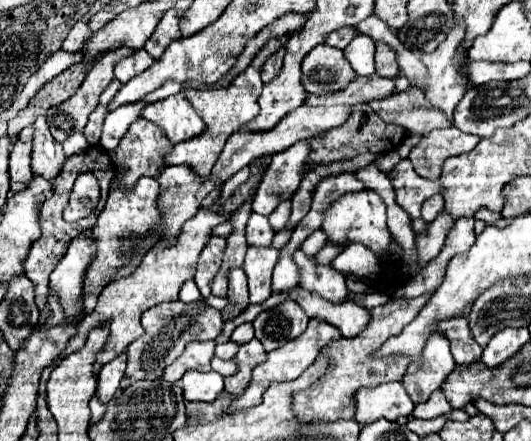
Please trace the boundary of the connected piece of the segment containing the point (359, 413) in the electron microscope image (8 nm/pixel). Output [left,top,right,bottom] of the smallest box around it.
[354,381,414,425]

